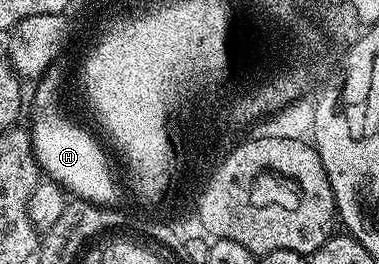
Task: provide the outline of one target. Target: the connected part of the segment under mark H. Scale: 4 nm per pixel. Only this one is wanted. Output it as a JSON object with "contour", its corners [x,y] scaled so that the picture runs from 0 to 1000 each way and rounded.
{"contour":[[[177,212],[150,216],[98,303],[79,413],[79,553],[103,644],[203,758],[272,784],[303,780],[322,723],[296,648],[282,580],[261,534],[222,481],[185,451],[164,390],[164,337],[185,239]]]}

